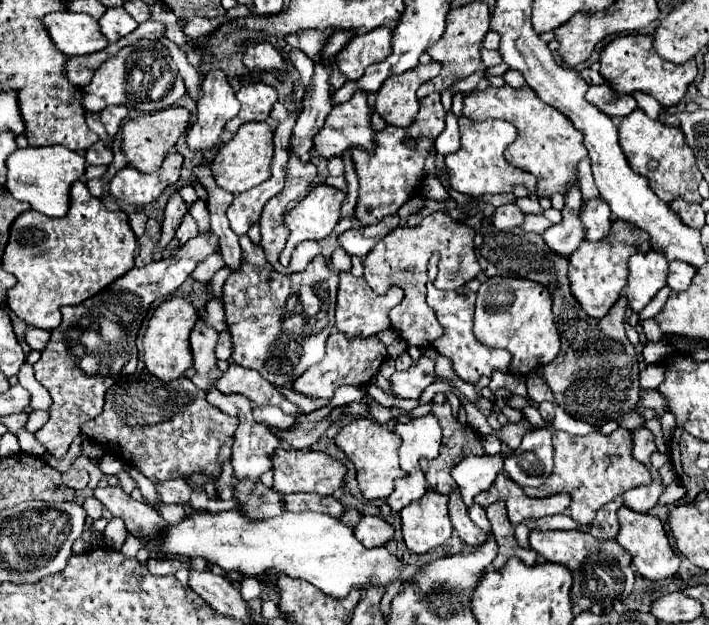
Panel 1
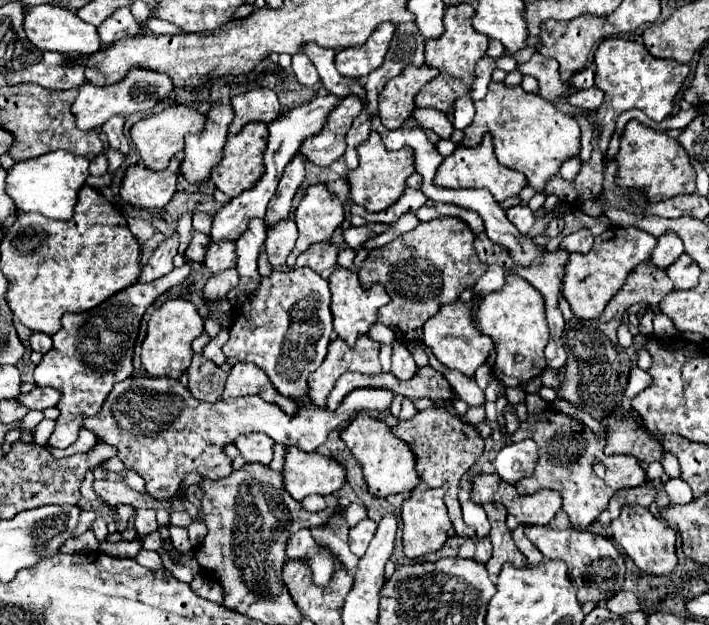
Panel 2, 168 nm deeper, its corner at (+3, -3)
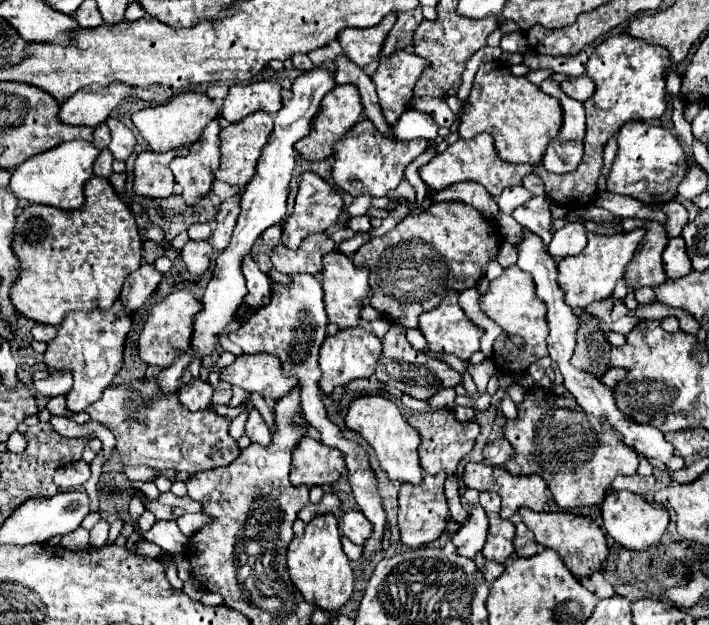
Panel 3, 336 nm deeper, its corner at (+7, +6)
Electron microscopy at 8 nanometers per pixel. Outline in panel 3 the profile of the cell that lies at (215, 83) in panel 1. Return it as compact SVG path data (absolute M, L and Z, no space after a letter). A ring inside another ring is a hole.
M212 121L204 129L200 141L190 145L188 157L176 157L170 163L174 179L182 187L182 197L188 205L196 205L212 189L214 169L218 167L220 159L218 133L218 121Z

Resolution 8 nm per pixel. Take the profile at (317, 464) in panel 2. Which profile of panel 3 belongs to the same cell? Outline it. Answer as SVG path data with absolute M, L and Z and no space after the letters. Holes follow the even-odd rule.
M304 437L294 451L290 481L292 485L330 485L340 479L346 471L344 455L324 443Z

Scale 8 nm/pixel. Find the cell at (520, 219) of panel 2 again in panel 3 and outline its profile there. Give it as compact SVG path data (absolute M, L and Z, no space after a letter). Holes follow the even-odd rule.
M532 197L528 203L520 205L512 215L520 225L524 225L532 233L540 235L546 245L550 243L552 215L550 215L550 199L548 197Z

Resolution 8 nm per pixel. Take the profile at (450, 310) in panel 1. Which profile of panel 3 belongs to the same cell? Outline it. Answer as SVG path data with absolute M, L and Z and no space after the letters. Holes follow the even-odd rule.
M450 291L436 309L420 315L420 331L426 337L426 345L428 345L430 351L436 351L436 353L452 353L452 355L460 357L462 361L468 361L470 355L480 349L480 337L484 335L484 329L476 327L464 315L462 307L458 305L458 291Z

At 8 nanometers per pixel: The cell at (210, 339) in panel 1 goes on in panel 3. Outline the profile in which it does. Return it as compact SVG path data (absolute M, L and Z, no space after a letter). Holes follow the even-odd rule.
M194 379L192 383L182 385L182 389L178 391L180 405L186 407L188 411L208 409L210 397L212 397L212 387L210 387L210 383L202 381L202 379Z

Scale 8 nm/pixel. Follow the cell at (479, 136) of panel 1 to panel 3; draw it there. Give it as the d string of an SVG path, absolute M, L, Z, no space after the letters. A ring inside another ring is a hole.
M480 133L474 139L460 139L452 145L446 147L446 151L438 153L428 165L420 167L418 173L422 177L422 181L432 187L434 191L442 191L446 187L450 187L452 183L458 181L476 181L480 185L486 187L486 191L494 197L498 197L506 187L514 187L514 185L522 185L522 179L526 175L530 175L534 171L532 165L512 165L508 161L502 161L494 149L494 139L488 133Z

